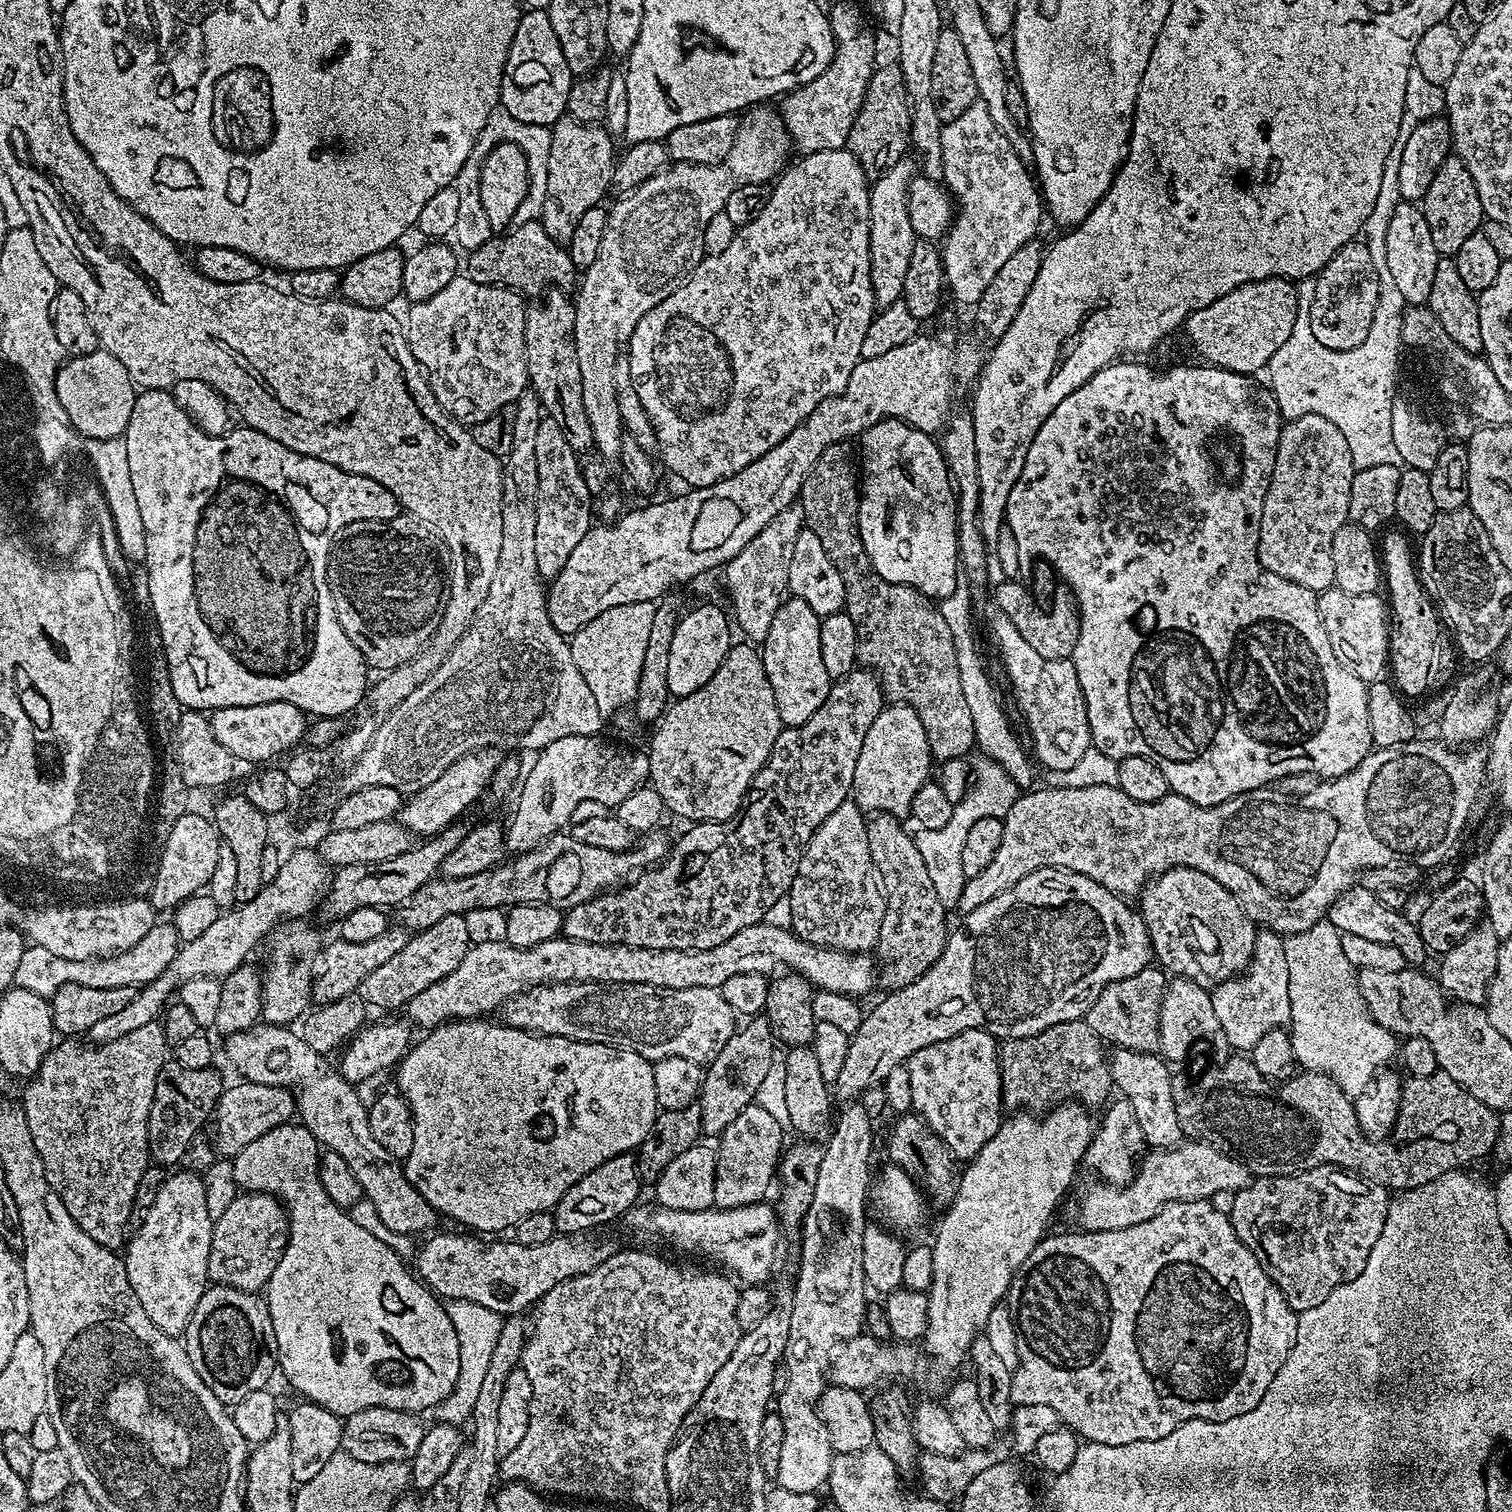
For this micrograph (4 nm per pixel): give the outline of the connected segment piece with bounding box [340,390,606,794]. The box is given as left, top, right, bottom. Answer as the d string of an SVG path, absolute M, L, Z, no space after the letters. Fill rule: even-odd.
M531 390L523 392L516 400L514 407L516 410L514 414L514 439L512 439L510 445L510 454L503 457L502 460L504 466L502 551L498 553L498 570L494 570L494 582L490 582L490 590L486 594L482 606L478 606L466 634L462 634L462 638L454 646L454 650L448 655L446 662L442 662L442 666L438 666L438 670L434 670L434 674L430 679L422 682L422 686L418 686L418 690L414 690L414 694L410 694L410 698L406 698L392 712L387 713L381 719L384 721L380 725L378 723L375 725L372 742L363 751L362 755L357 756L349 765L350 770L340 782L340 790L343 793L352 793L362 786L394 786L394 790L398 790L401 794L411 794L430 786L430 782L434 782L434 778L441 776L451 764L458 762L458 758L476 752L480 748L496 748L501 746L500 744L505 744L508 748L525 748L526 751L532 752L531 754L536 754L539 753L541 748L550 746L550 742L558 742L558 738L597 735L601 731L599 728L606 722L606 716L600 712L598 703L594 700L594 695L590 694L590 687L586 686L586 680L582 678L581 671L574 664L569 641L558 630L554 630L554 626L550 622L545 585L543 583L541 585L536 584L541 583L542 577L534 562L534 518L536 517L536 503L538 502L538 462L534 458L534 445L538 434L538 422L542 419L542 409L540 400L535 392Z

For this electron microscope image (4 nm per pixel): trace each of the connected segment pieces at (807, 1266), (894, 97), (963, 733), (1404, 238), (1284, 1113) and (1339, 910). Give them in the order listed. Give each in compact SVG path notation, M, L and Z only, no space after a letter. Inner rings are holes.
M860 1102L845 1103L843 1108L844 1110L841 1112L840 1117L836 1120L836 1129L833 1130L832 1137L828 1140L828 1145L823 1145L822 1151L824 1157L820 1163L820 1169L818 1170L818 1182L814 1186L814 1198L812 1199L810 1210L808 1211L808 1217L802 1225L802 1233L804 1232L804 1237L800 1240L800 1266L796 1276L796 1284L793 1283L792 1286L792 1314L790 1314L788 1342L782 1358L782 1372L783 1375L785 1372L788 1382L784 1386L784 1391L782 1391L781 1394L779 1391L776 1398L776 1411L778 1412L779 1417L782 1418L783 1434L782 1449L779 1455L778 1466L774 1469L774 1476L776 1476L775 1483L777 1484L777 1487L788 1490L791 1493L814 1494L818 1492L817 1489L819 1487L821 1489L827 1483L834 1453L830 1446L828 1431L825 1428L825 1424L821 1422L820 1413L816 1407L819 1403L821 1394L824 1392L824 1389L828 1384L828 1363L831 1360L835 1348L837 1345L848 1341L850 1338L861 1335L868 1314L868 1310L866 1310L866 1294L868 1295L868 1287L865 1282L865 1272L862 1270L862 1238L864 1237L864 1229L866 1227L866 1221L864 1221L864 1208L866 1212L866 1193L870 1188L870 1180L867 1180L867 1176L868 1167L872 1164L872 1120L868 1117L867 1110L860 1105Z
M896 62L882 64L872 73L866 94L862 98L862 106L860 107L858 118L854 118L854 126L850 126L850 138L846 145L848 151L852 152L854 158L858 158L858 162L864 167L864 172L872 178L879 176L881 172L892 166L894 162L903 159L910 146L911 110L908 104L907 92L904 89L902 70L899 69Z
M847 443L826 446L822 450L822 458L814 462L810 474L800 487L798 502L804 511L806 527L818 534L822 547L830 562L834 562L834 570L842 577L844 587L844 607L850 622L854 622L854 630L858 634L858 650L856 662L861 669L871 670L880 677L880 689L891 703L905 704L922 718L922 726L926 730L928 745L932 751L932 759L943 762L948 759L967 757L967 752L976 743L974 721L970 709L966 706L966 697L962 694L961 675L958 672L958 657L954 648L954 637L946 621L940 613L937 601L924 596L917 588L905 584L891 584L874 570L870 558L866 554L866 546L862 546L860 527L858 526L858 510L860 494L858 491L858 468L852 465L854 452L848 449Z
M1412 202L1400 203L1386 226L1386 267L1390 269L1390 278L1394 278L1394 283L1398 285L1405 305L1427 305L1441 258L1440 252L1434 250L1434 241L1430 235L1430 226L1426 226L1423 207Z
M1232 1054L1225 1064L1219 1066L1205 1067L1205 1072L1197 1078L1192 1084L1192 1100L1177 1103L1176 1113L1178 1114L1178 1126L1184 1131L1185 1137L1192 1142L1203 1142L1211 1144L1217 1148L1219 1152L1224 1152L1226 1155L1235 1157L1235 1159L1243 1162L1249 1173L1256 1176L1292 1176L1296 1172L1305 1172L1306 1170L1314 1170L1315 1168L1338 1168L1346 1172L1353 1173L1360 1177L1361 1180L1367 1180L1369 1184L1377 1184L1383 1188L1391 1190L1393 1193L1408 1192L1411 1188L1418 1186L1426 1186L1426 1182L1434 1182L1434 1178L1438 1178L1447 1172L1455 1172L1457 1170L1467 1169L1468 1164L1472 1164L1475 1160L1480 1160L1488 1151L1497 1147L1502 1131L1502 1120L1498 1115L1497 1109L1488 1107L1487 1103L1481 1097L1473 1094L1467 1087L1463 1088L1457 1077L1446 1074L1442 1071L1437 1071L1430 1074L1426 1078L1418 1078L1417 1076L1408 1076L1403 1081L1401 1090L1400 1109L1397 1112L1396 1124L1391 1130L1391 1135L1387 1139L1381 1139L1379 1142L1373 1142L1365 1137L1360 1131L1358 1118L1355 1117L1353 1101L1349 1099L1346 1093L1336 1085L1335 1081L1329 1076L1325 1076L1321 1072L1301 1071L1299 1074L1293 1075L1291 1078L1276 1082L1267 1080L1262 1074L1258 1074L1258 1070L1254 1066L1251 1058L1244 1054ZM1236 1112L1252 1112L1252 1144L1243 1144L1244 1140L1244 1120Z
M1355 883L1332 903L1326 919L1343 935L1357 936L1366 938L1370 942L1394 946L1394 950L1398 950L1398 954L1402 954L1405 965L1420 966L1424 959L1429 959L1430 953L1424 947L1419 927L1413 921L1411 924L1406 916L1403 911L1387 909L1379 901L1377 893Z

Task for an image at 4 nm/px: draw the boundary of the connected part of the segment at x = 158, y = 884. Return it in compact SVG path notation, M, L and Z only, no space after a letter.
M195 810L184 812L171 821L168 837L162 840L160 864L157 866L156 881L150 893L152 907L157 910L175 910L191 896L203 893L209 887L211 875L218 863L222 845L220 832L211 819L199 816Z

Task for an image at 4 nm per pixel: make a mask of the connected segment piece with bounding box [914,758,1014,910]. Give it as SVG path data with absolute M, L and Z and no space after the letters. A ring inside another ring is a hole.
M987 758L978 760L976 766L974 764L974 786L969 787L953 807L950 822L946 822L942 830L920 830L914 836L918 854L922 854L922 862L926 862L926 871L930 873L934 891L948 910L955 909L962 898L966 879L962 870L962 846L966 843L966 834L970 834L974 822L982 818L1002 818L1010 810L1014 799L1014 781L1007 770Z

